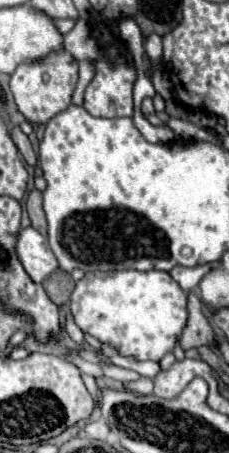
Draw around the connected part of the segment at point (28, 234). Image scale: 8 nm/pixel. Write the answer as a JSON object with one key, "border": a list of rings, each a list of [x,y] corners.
{"border":[[[23,228],[19,232],[17,256],[33,282],[43,282],[57,268],[57,260],[47,238],[35,228]]]}

